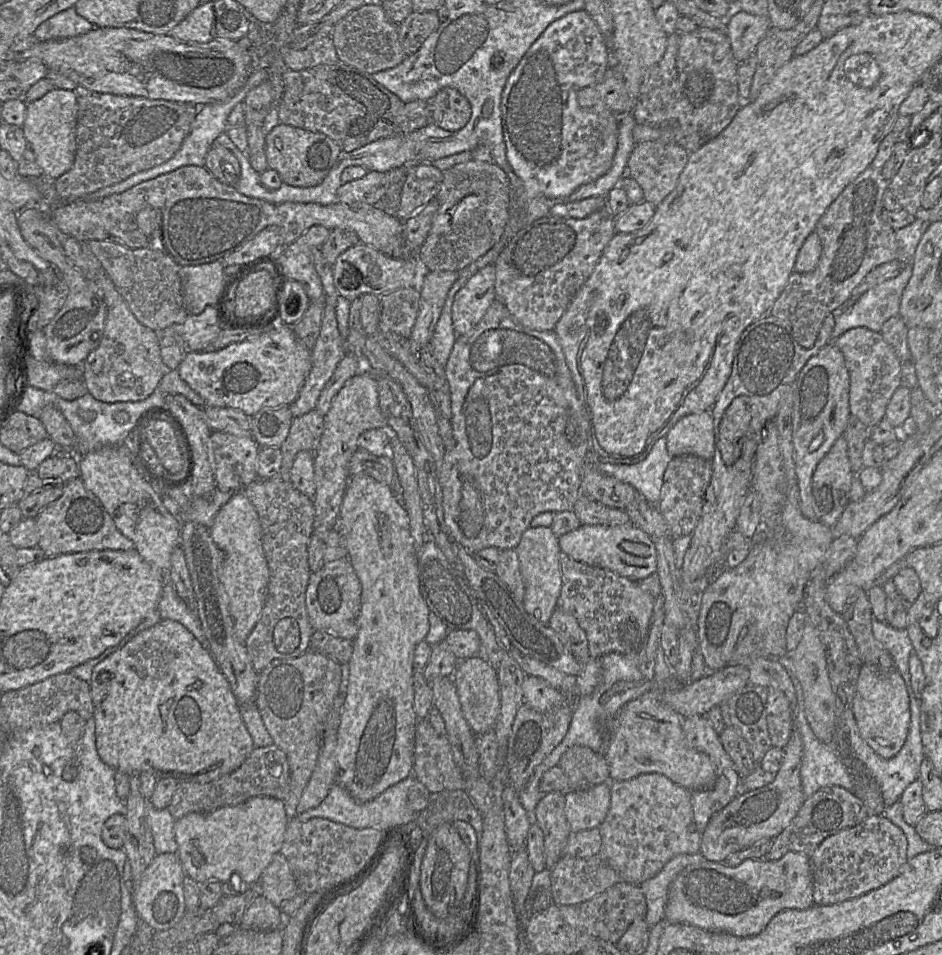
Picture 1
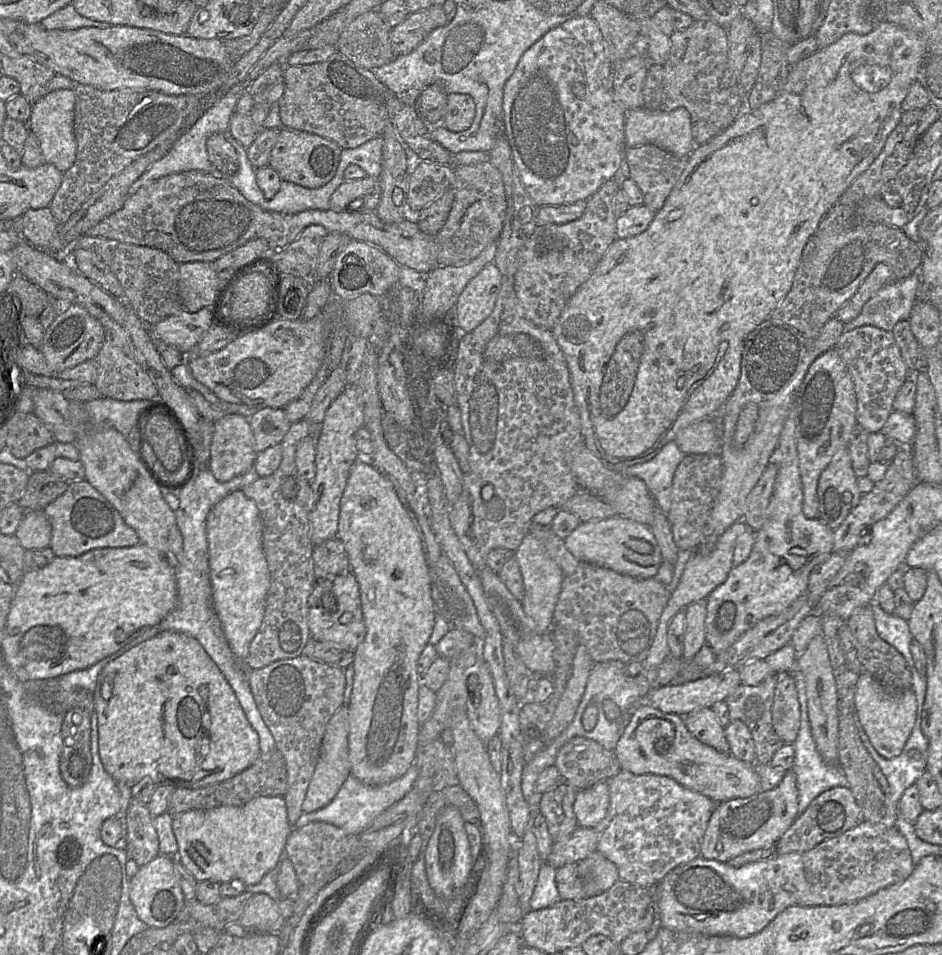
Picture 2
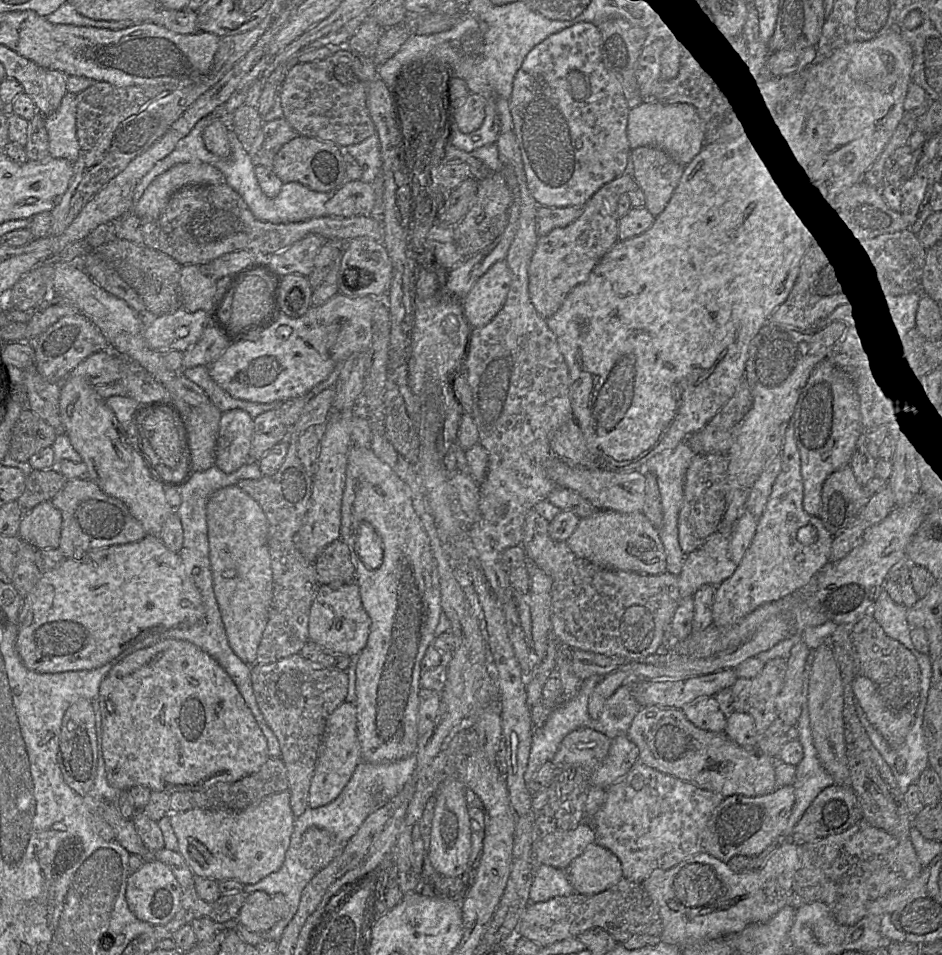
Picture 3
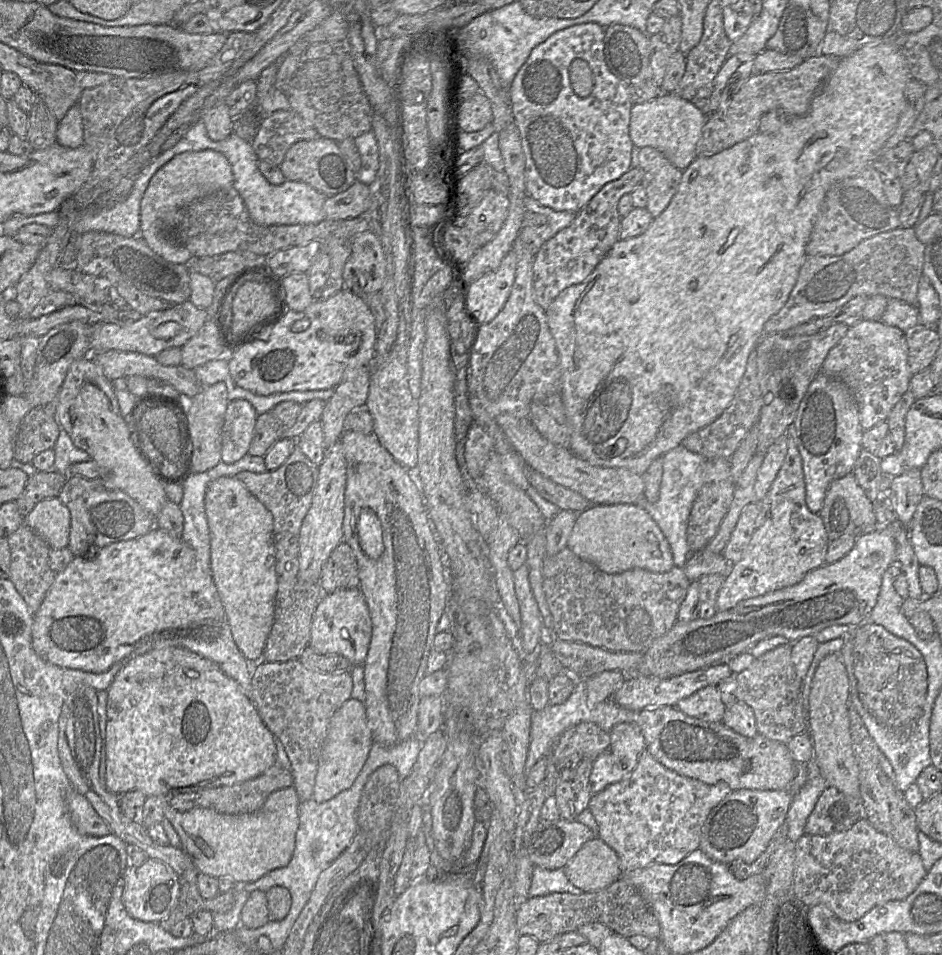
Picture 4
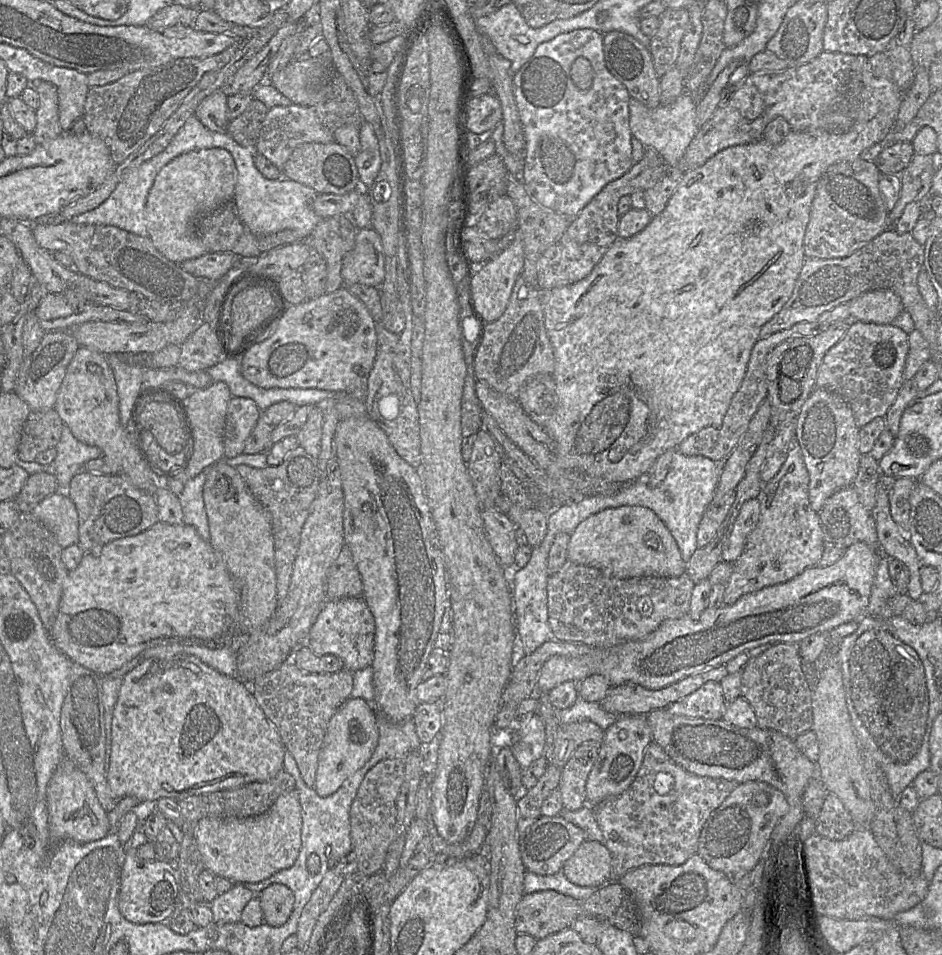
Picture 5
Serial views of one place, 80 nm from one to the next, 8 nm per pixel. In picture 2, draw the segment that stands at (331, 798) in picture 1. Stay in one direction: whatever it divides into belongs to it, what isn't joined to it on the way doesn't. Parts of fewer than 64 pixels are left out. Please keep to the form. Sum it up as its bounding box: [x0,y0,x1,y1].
[293,764,419,835]

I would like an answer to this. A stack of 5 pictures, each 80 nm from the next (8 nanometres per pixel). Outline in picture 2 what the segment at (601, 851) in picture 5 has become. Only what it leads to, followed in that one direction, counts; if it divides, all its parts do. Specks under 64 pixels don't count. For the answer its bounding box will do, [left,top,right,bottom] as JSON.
[576,851,619,897]

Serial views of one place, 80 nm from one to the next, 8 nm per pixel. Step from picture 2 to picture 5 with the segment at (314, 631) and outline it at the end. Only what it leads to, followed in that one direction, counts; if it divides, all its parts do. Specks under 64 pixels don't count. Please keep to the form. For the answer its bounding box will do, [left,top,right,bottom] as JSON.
[306,597,374,672]

